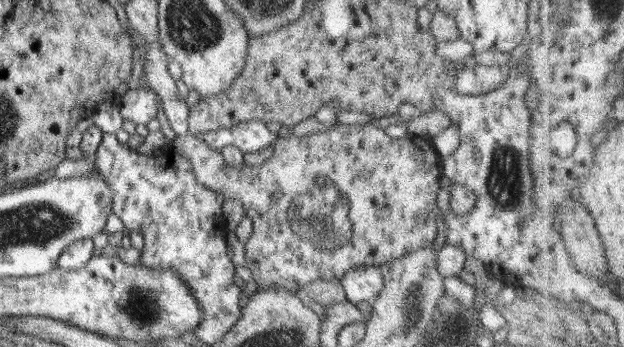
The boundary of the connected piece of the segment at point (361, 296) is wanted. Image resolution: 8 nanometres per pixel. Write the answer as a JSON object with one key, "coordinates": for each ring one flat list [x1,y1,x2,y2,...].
{"coordinates":[[371,265,354,267,346,270,340,284,351,303,371,303,383,291,383,268]]}

